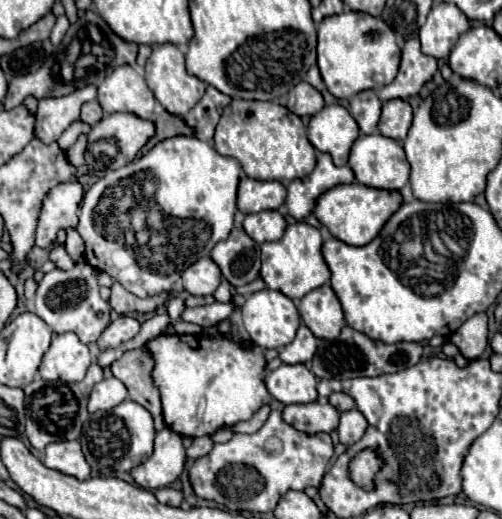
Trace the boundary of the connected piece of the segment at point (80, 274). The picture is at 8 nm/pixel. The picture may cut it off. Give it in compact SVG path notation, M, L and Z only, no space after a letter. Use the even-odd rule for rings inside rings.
M77 262L71 270L53 270L43 276L35 294L35 314L57 334L75 332L83 344L93 344L109 324L109 304L99 296L95 270L87 262Z

